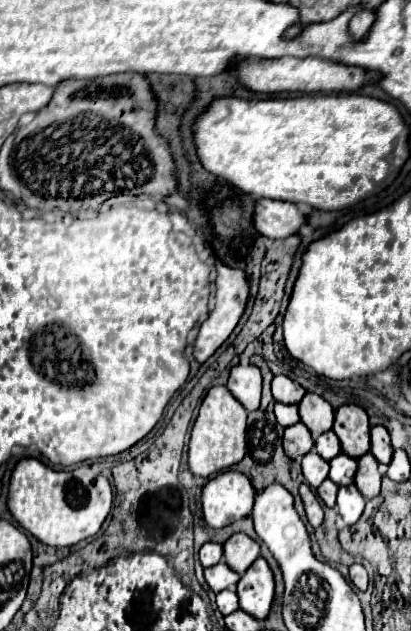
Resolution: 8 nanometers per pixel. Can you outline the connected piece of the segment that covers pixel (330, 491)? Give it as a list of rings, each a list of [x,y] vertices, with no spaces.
[[[326,479],[320,487],[318,487],[318,495],[320,499],[328,505],[328,507],[334,507],[336,505],[336,493],[338,493],[338,485],[330,479]]]

